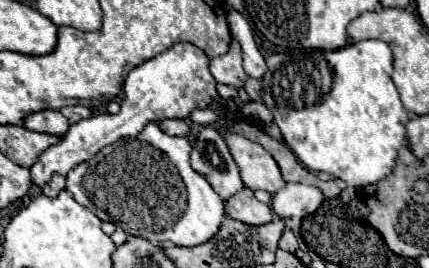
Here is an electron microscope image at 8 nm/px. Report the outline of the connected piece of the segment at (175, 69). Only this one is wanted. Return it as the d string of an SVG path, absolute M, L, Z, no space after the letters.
M176 43L168 51L152 57L150 61L134 67L124 81L124 101L120 113L116 115L98 115L92 119L78 121L68 129L64 139L58 145L46 149L38 163L30 167L32 183L42 187L56 173L66 175L76 165L94 157L102 147L118 141L120 137L134 137L144 129L144 125L162 119L188 119L194 109L206 109L218 101L216 81L208 71L208 57L202 49L192 43Z

